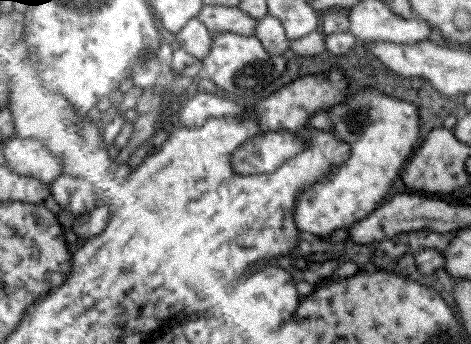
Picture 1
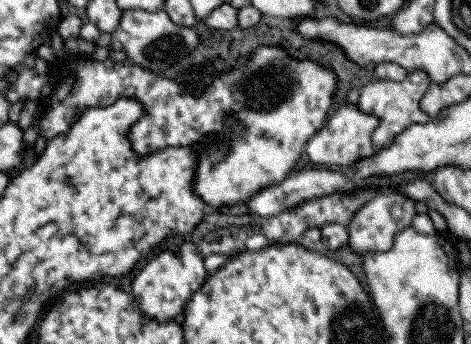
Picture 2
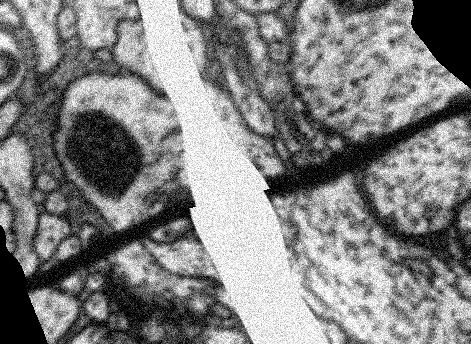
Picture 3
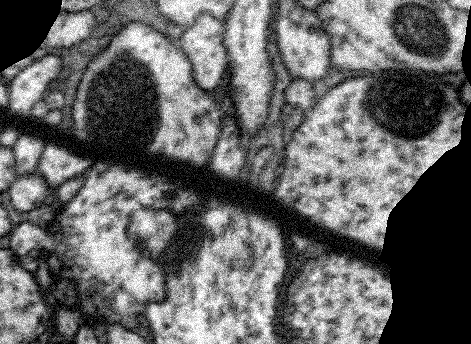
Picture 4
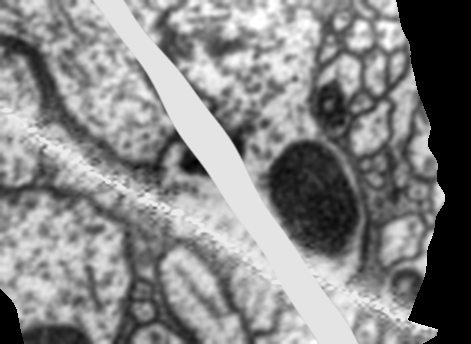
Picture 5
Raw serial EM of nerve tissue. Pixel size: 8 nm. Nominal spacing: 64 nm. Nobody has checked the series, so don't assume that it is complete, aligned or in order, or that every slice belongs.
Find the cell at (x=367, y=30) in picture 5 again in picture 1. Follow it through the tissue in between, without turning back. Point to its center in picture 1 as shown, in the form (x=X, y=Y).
(x=194, y=39)

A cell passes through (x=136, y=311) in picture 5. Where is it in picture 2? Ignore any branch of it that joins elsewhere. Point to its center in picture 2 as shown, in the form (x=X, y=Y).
(x=335, y=236)

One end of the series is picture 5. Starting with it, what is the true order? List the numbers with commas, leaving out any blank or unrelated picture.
5, 4, 3, 2, 1

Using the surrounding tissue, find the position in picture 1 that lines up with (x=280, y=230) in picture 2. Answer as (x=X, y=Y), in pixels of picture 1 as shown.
(x=372, y=257)

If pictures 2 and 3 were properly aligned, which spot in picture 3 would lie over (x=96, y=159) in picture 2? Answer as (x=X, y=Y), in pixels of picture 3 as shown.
(x=200, y=258)

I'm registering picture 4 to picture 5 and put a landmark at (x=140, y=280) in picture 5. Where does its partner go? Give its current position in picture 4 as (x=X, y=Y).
(x=286, y=131)

